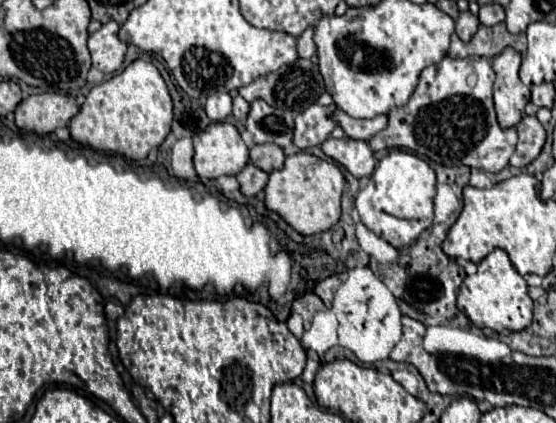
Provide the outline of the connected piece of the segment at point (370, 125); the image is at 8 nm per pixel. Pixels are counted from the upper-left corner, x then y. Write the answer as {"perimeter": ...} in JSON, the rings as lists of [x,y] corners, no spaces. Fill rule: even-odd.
{"perimeter":[[[334,109],[334,113],[330,115],[334,117],[334,121],[344,129],[344,133],[352,139],[362,139],[368,141],[372,135],[376,135],[378,131],[382,131],[386,127],[386,115],[376,115],[372,119],[354,119],[350,115],[346,115],[340,109]]]}

